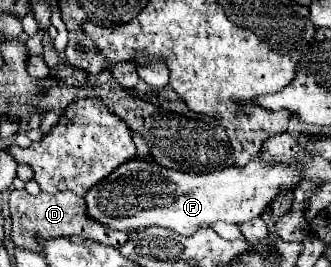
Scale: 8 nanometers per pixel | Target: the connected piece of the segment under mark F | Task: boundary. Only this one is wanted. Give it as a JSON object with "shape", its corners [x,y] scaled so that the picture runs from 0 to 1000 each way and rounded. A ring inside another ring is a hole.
{"shape":[[[779,584],[761,599],[761,622],[677,629],[628,652],[568,652],[508,637],[471,607],[399,599],[393,614],[369,614],[356,644],[338,644],[326,674],[284,689],[260,719],[254,749],[266,816],[338,861],[405,869],[489,846],[544,884],[580,884],[598,854],[640,846],[659,824],[731,839],[792,809],[798,779],[840,719],[876,712],[900,689],[906,637],[894,622],[858,629],[858,614],[834,614],[822,629],[798,629]]]}

